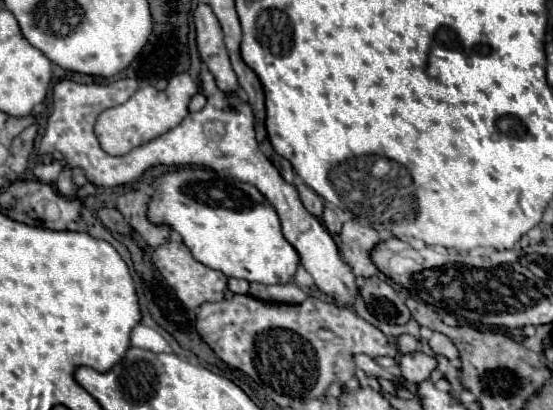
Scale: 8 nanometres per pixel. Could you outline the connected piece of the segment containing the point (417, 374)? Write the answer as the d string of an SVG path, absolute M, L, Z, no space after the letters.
M414 351L414 353L404 353L400 357L398 365L400 365L400 373L406 379L406 383L418 385L418 383L426 381L430 377L430 373L436 369L436 359L426 353Z

